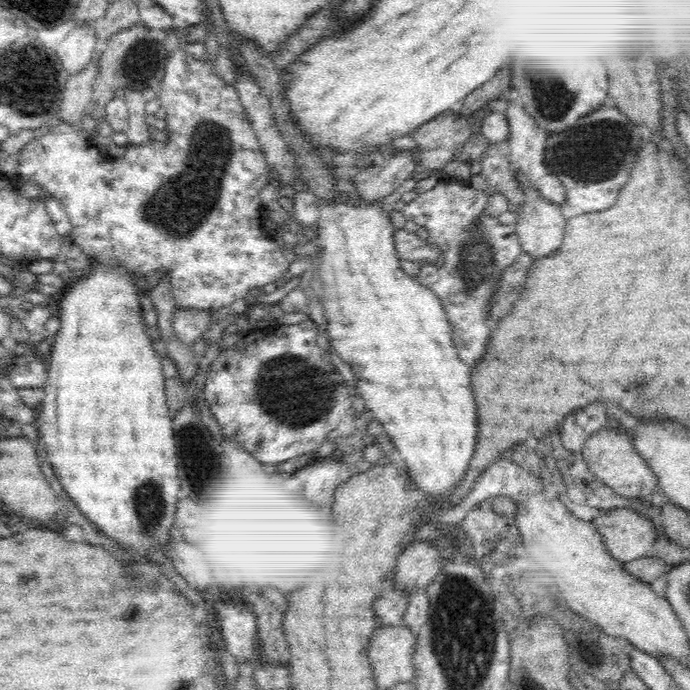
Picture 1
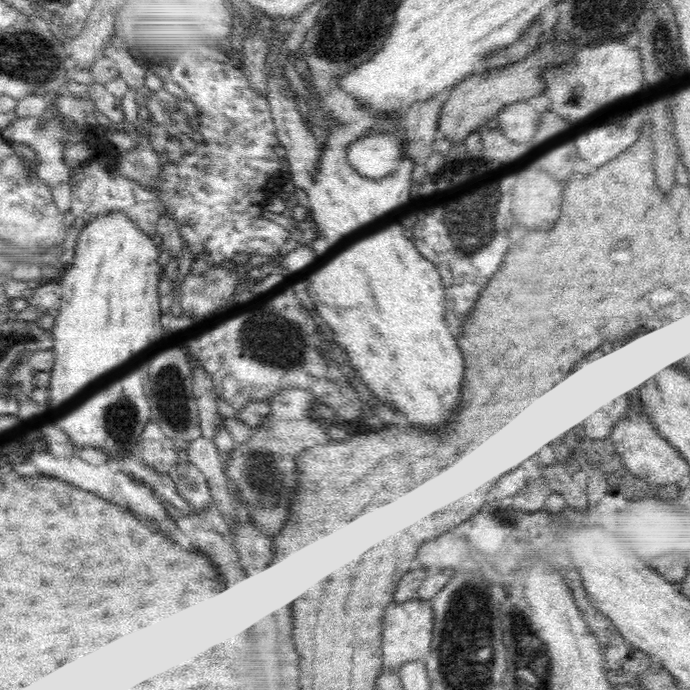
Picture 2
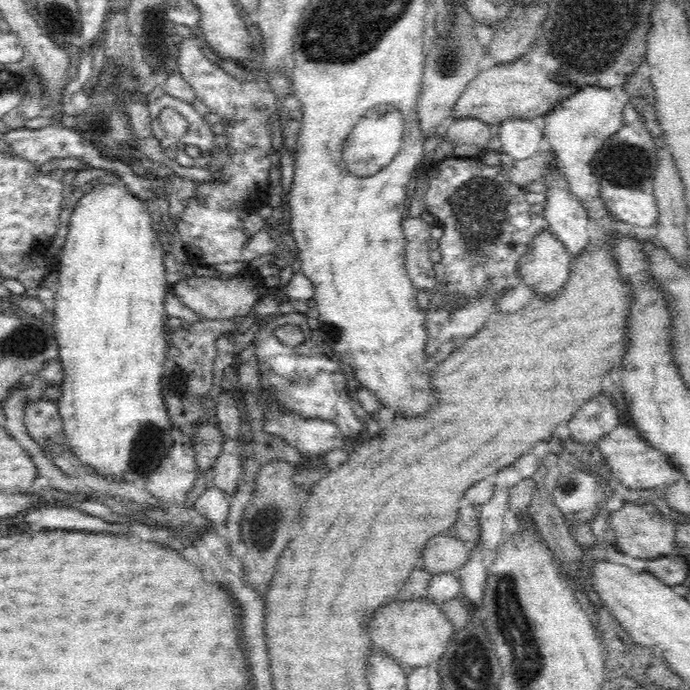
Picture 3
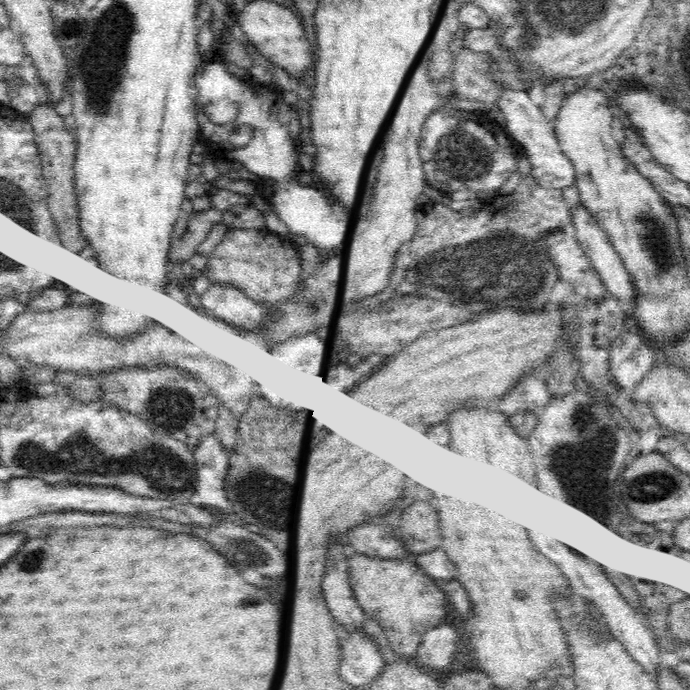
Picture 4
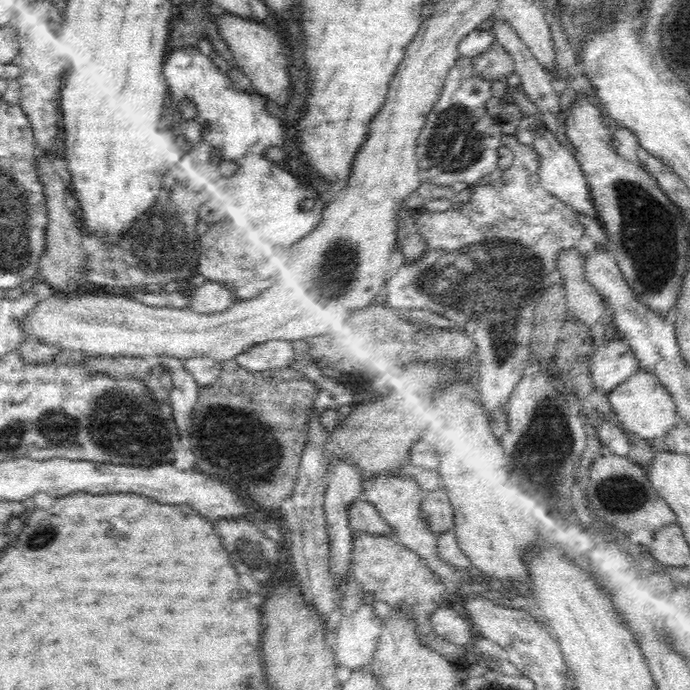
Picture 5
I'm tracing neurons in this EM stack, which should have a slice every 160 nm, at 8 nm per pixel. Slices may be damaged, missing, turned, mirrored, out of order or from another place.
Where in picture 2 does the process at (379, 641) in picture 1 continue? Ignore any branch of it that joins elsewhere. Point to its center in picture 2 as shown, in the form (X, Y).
(406, 631)

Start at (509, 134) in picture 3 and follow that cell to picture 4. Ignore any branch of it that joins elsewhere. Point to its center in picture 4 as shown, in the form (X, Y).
(533, 134)

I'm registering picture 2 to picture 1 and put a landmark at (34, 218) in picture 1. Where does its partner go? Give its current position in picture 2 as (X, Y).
(39, 205)

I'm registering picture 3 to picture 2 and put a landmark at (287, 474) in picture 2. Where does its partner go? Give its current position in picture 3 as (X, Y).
(308, 508)

